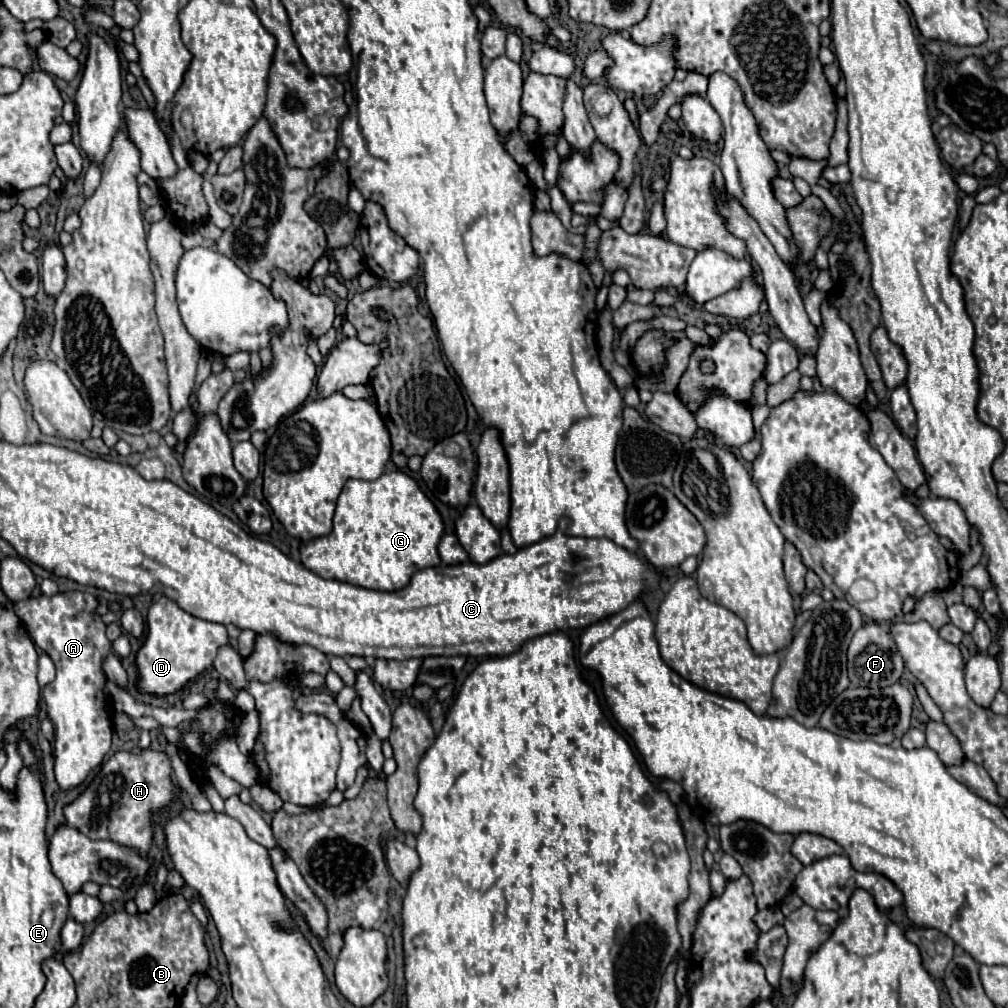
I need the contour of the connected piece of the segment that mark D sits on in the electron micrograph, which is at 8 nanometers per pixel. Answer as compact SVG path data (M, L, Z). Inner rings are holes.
M160 598L148 610L148 634L142 648L136 652L138 680L136 688L148 696L170 696L186 686L192 678L212 666L218 648L228 644L228 634L222 624L200 620L176 606L168 598Z

